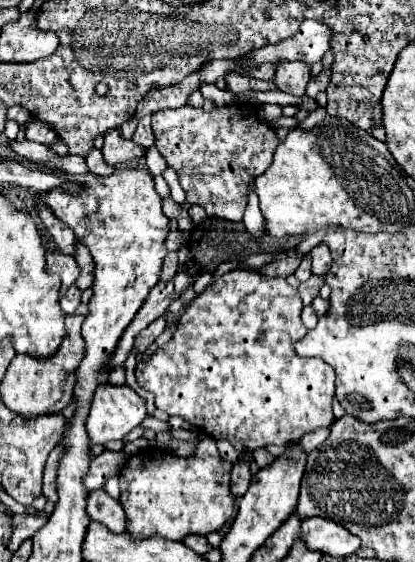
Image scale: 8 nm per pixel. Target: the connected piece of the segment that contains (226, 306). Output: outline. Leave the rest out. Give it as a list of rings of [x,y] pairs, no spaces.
[[[244,269],[230,271],[190,303],[170,343],[136,363],[136,381],[154,393],[158,409],[182,417],[214,439],[228,439],[236,451],[254,451],[272,443],[286,445],[308,431],[332,425],[336,419],[330,405],[334,369],[322,359],[302,359],[294,351],[294,343],[308,333],[300,319],[302,307],[298,291],[284,277],[266,277],[260,271]]]

